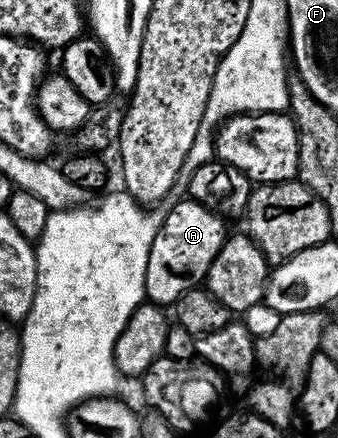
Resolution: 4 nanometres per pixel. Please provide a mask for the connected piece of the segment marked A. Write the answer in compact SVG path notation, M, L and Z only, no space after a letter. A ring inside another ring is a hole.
M183 197L171 212L163 215L163 226L155 236L151 254L157 263L171 271L177 270L180 263L183 266L183 275L189 282L202 284L206 280L209 265L213 265L224 239L229 234L228 228L223 228L222 221L224 222L210 206L190 197Z

